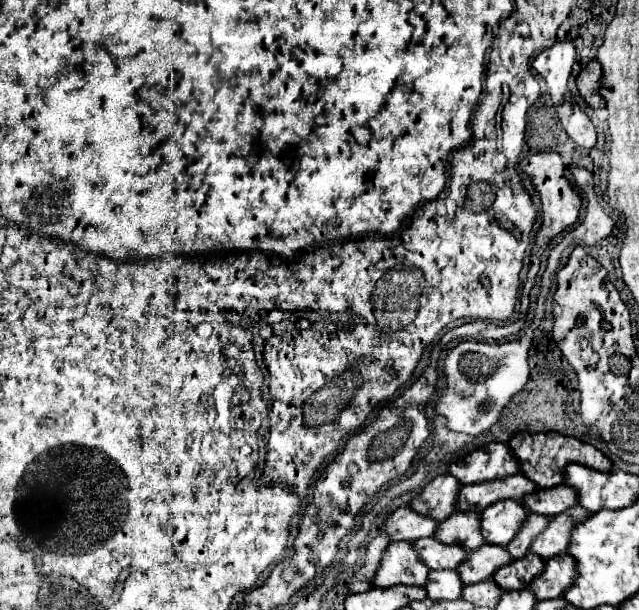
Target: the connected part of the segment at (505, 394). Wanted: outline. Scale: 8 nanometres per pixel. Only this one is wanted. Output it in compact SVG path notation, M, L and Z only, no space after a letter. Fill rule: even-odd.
M520 338L504 344L482 344L466 340L452 348L444 360L446 388L436 400L436 412L446 418L446 428L478 436L480 432L486 432L492 424L496 424L502 408L528 382L528 348L530 338ZM486 362L490 364L490 368L494 368L494 372L498 372L498 376L482 376L488 366Z

